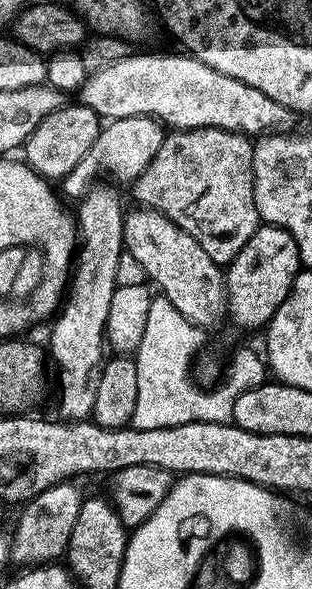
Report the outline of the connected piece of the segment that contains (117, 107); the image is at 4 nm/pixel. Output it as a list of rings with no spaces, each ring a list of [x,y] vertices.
[[[189,53],[182,55],[134,55],[87,78],[80,89],[80,101],[103,120],[109,121],[133,115],[151,115],[170,129],[215,127],[225,131],[241,131],[247,137],[282,129],[288,118],[286,108],[272,97],[244,85]]]

